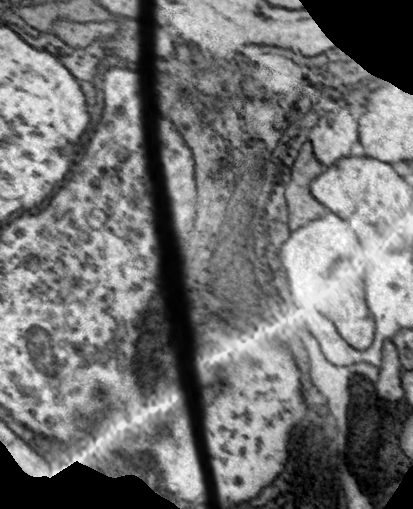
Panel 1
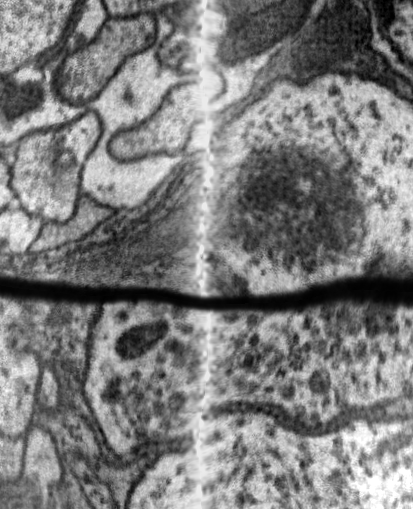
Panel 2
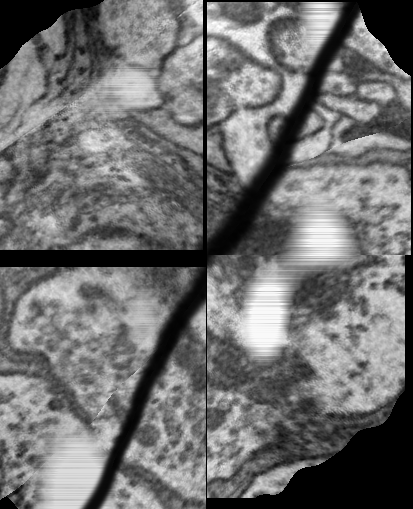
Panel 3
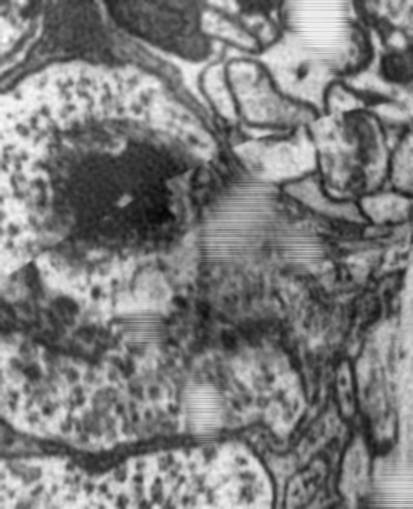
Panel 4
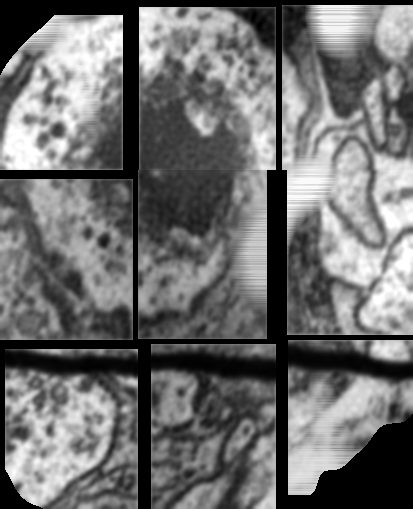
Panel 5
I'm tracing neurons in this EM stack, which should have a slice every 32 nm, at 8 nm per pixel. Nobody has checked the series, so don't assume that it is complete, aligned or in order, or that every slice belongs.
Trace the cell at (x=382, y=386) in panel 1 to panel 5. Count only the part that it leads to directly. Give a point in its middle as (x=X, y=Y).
(x=371, y=97)

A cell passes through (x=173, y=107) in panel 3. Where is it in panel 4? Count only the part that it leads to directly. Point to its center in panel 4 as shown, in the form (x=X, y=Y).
(x=353, y=157)

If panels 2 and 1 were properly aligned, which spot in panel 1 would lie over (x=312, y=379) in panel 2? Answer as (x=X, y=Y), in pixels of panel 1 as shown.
(x=38, y=256)

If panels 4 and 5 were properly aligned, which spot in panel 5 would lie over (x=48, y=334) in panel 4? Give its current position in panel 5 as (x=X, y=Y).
(x=40, y=228)

